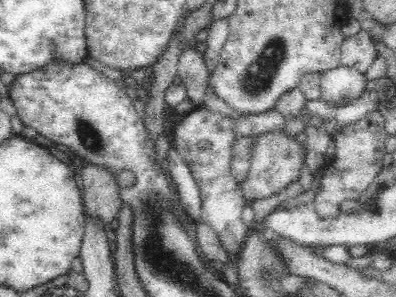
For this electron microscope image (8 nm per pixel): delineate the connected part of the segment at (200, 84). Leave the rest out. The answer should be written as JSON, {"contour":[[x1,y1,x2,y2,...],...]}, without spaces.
{"contour":[[191,46,185,47,178,61,178,77,187,88,187,97,193,103,202,104,210,83,209,75,211,71,206,66,202,53]]}

